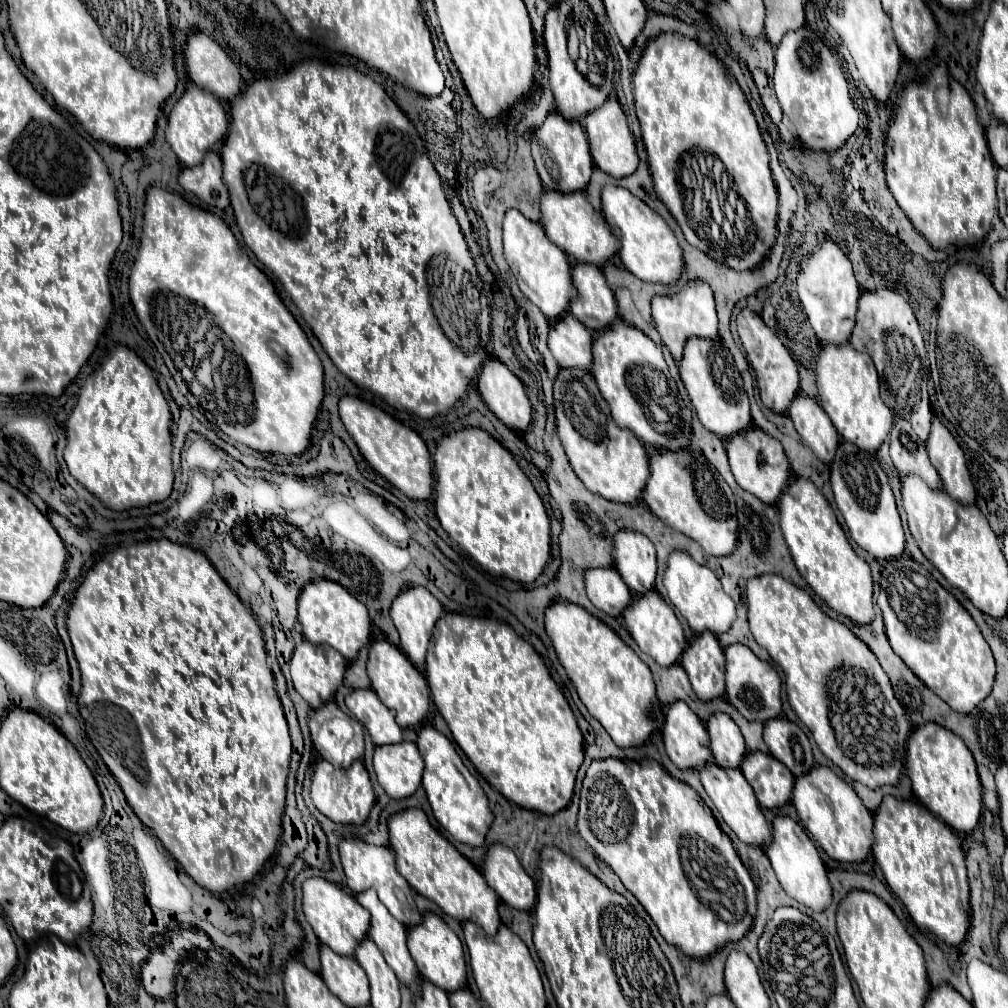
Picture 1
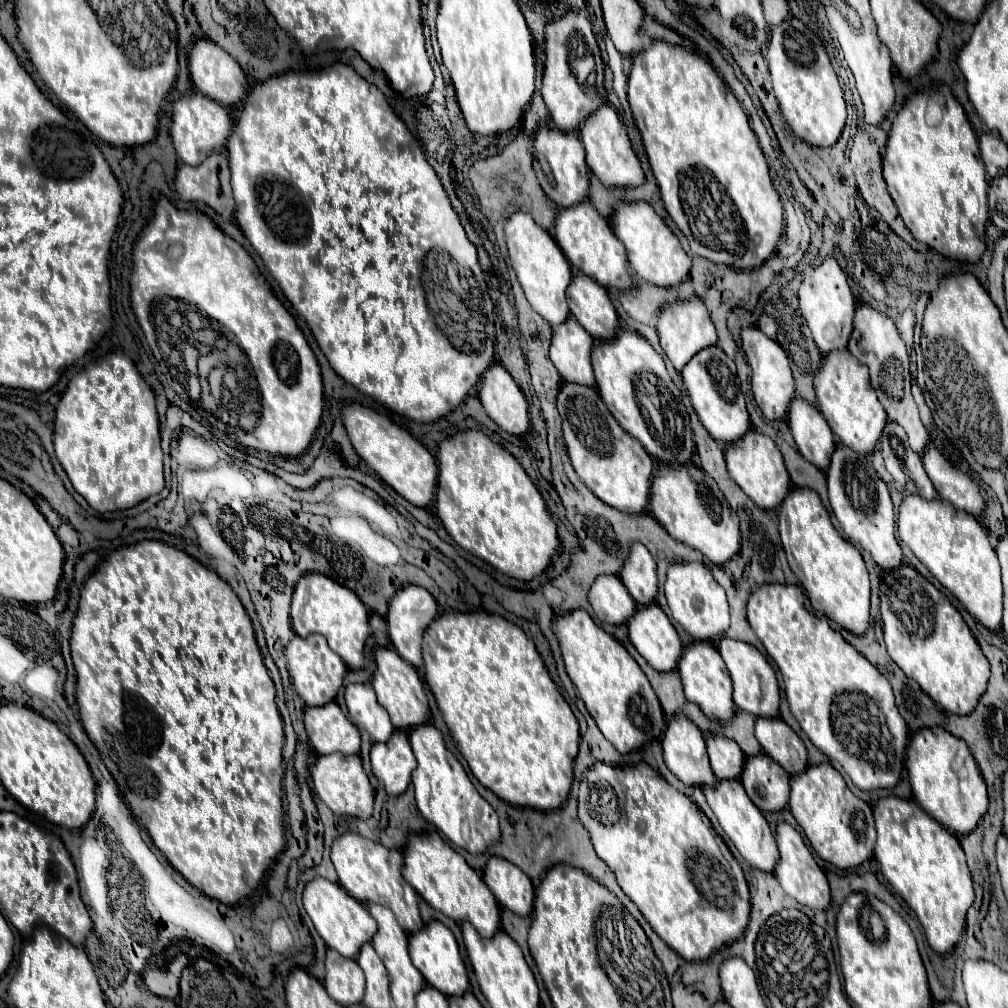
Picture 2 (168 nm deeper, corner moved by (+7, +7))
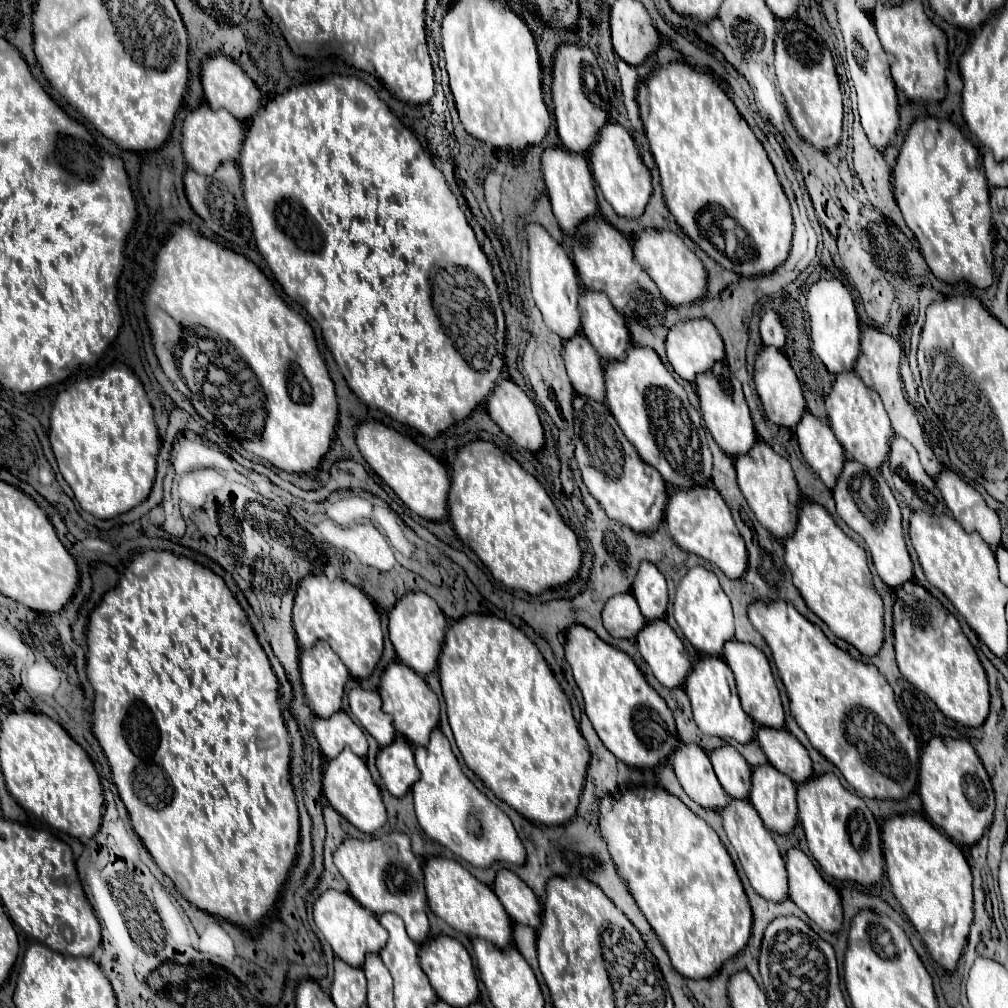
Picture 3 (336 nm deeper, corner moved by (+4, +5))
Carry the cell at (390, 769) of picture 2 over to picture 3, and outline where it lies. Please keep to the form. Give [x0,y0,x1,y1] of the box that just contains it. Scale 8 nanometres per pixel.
[376,738,418,796]

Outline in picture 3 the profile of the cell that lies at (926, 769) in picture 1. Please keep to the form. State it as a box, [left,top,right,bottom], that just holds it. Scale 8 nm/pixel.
[920,738,994,846]

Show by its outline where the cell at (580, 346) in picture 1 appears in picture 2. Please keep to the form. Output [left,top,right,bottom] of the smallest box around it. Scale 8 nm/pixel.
[549,316,595,386]

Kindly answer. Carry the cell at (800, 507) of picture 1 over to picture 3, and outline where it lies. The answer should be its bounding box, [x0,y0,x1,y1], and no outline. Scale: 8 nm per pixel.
[784,502,884,656]

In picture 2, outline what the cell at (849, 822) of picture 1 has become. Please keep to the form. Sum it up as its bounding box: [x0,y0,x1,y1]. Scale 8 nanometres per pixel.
[789,764,875,870]

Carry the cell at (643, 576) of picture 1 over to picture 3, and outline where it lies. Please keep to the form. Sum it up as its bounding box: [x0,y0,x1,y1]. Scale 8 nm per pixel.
[632,562,668,622]

